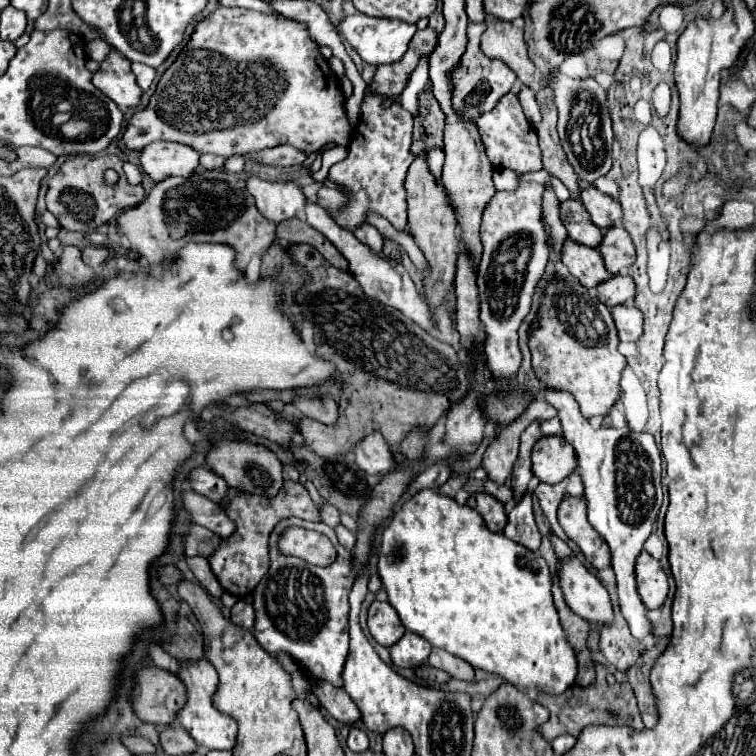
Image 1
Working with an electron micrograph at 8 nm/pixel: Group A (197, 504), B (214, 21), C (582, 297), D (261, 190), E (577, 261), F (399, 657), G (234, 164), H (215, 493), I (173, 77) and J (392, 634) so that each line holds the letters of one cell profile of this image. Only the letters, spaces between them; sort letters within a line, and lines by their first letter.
A
B I
C
D
E
F
G
H
J

